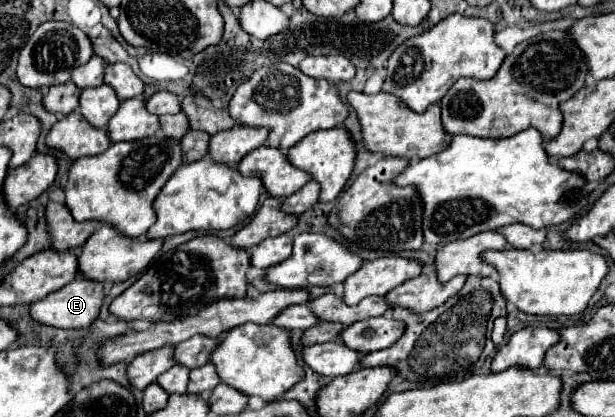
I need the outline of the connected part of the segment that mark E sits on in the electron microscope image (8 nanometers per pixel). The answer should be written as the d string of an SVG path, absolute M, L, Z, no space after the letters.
M79 277L33 303L31 317L39 323L61 329L89 327L99 317L103 299L103 285L91 285L91 281L83 281L83 277Z

